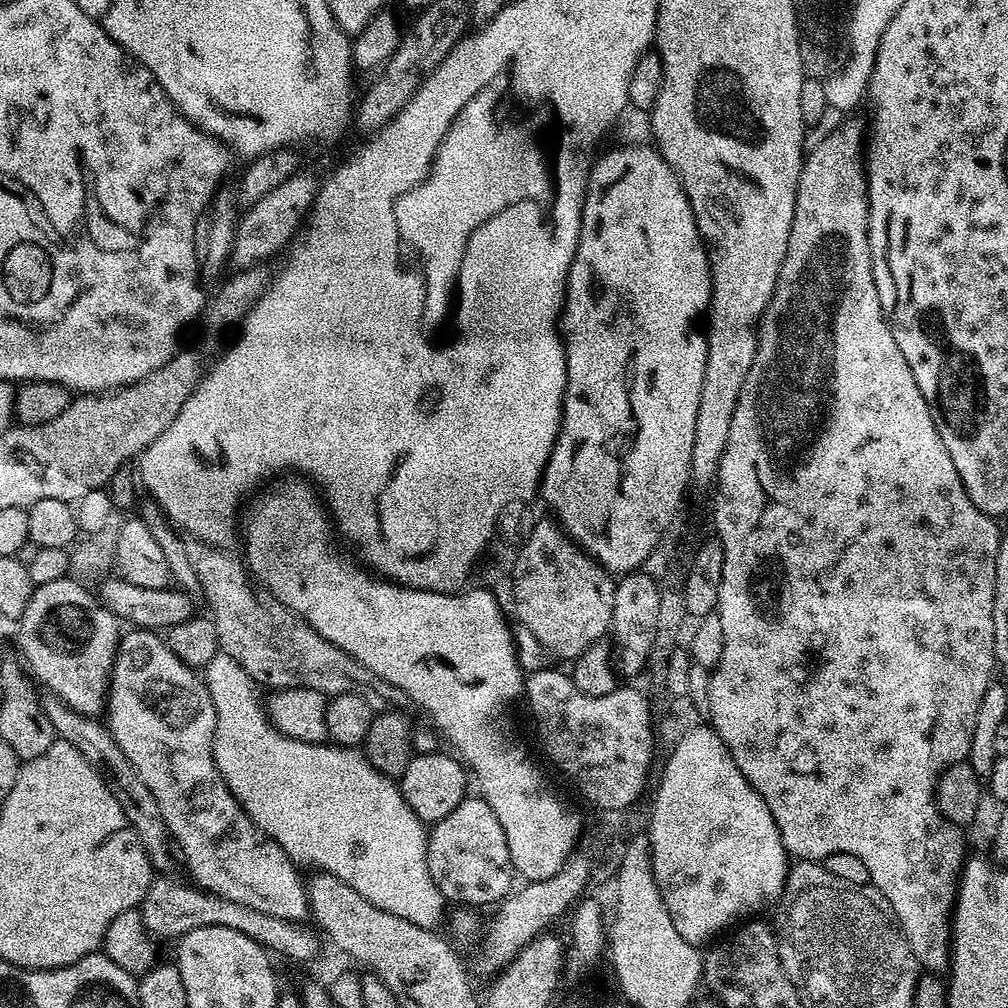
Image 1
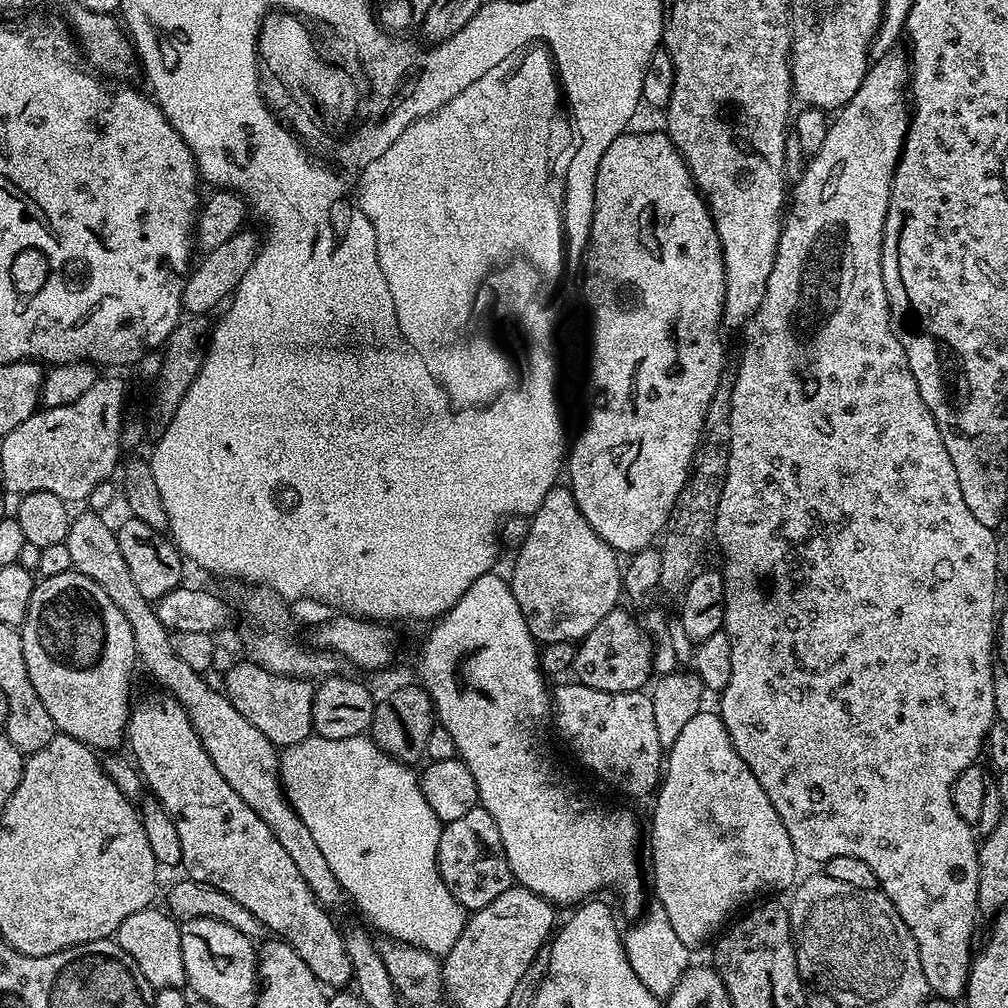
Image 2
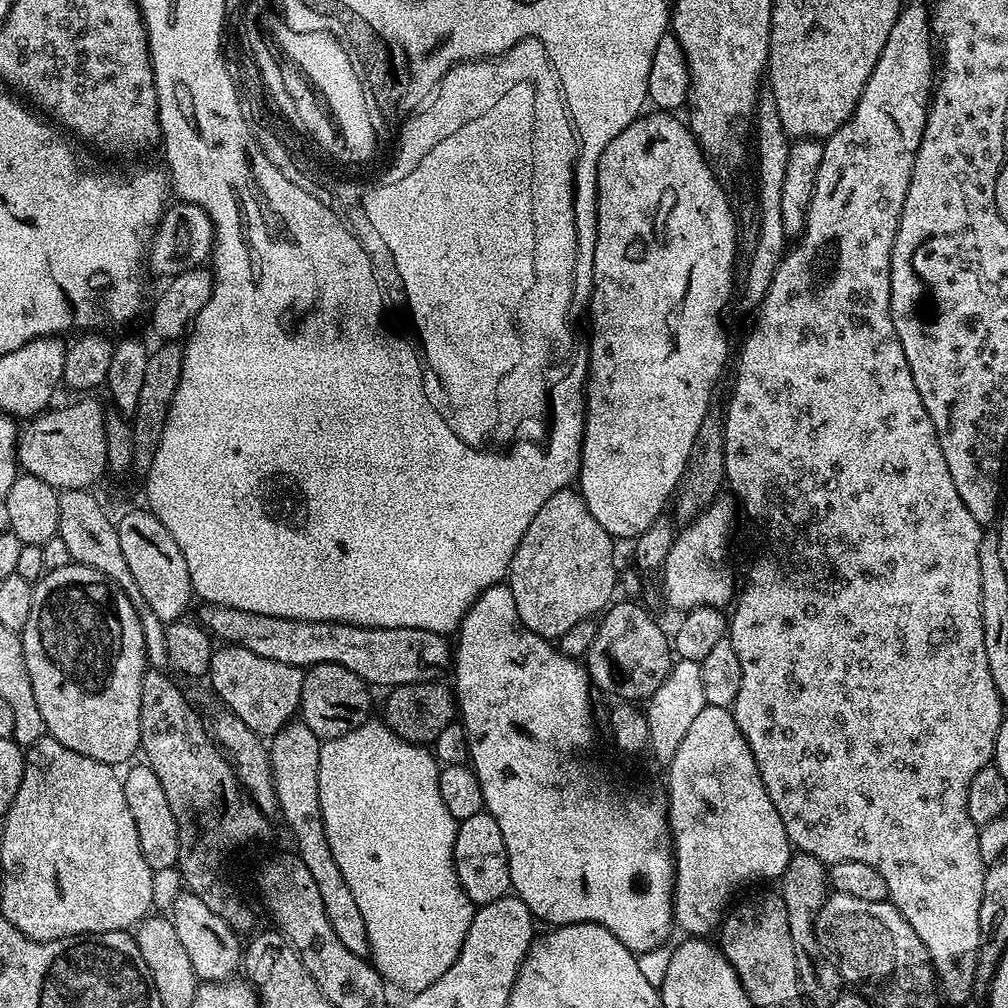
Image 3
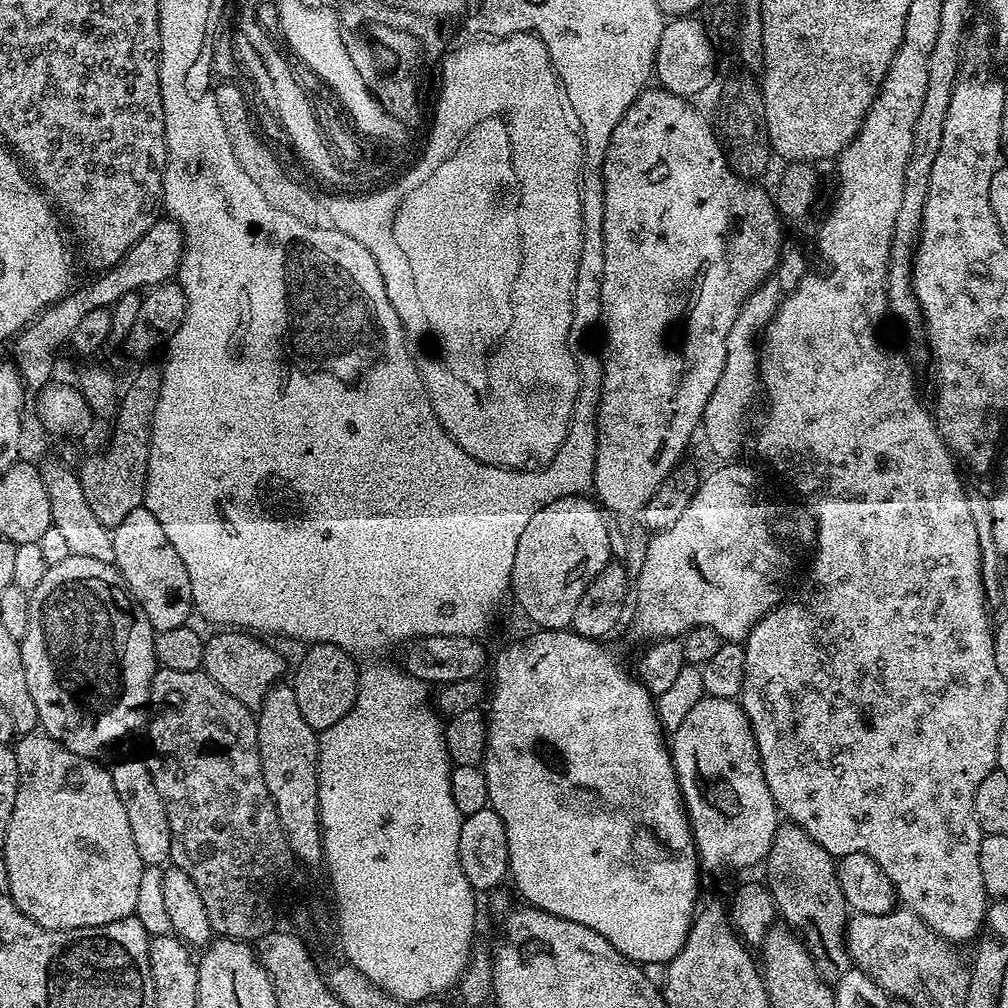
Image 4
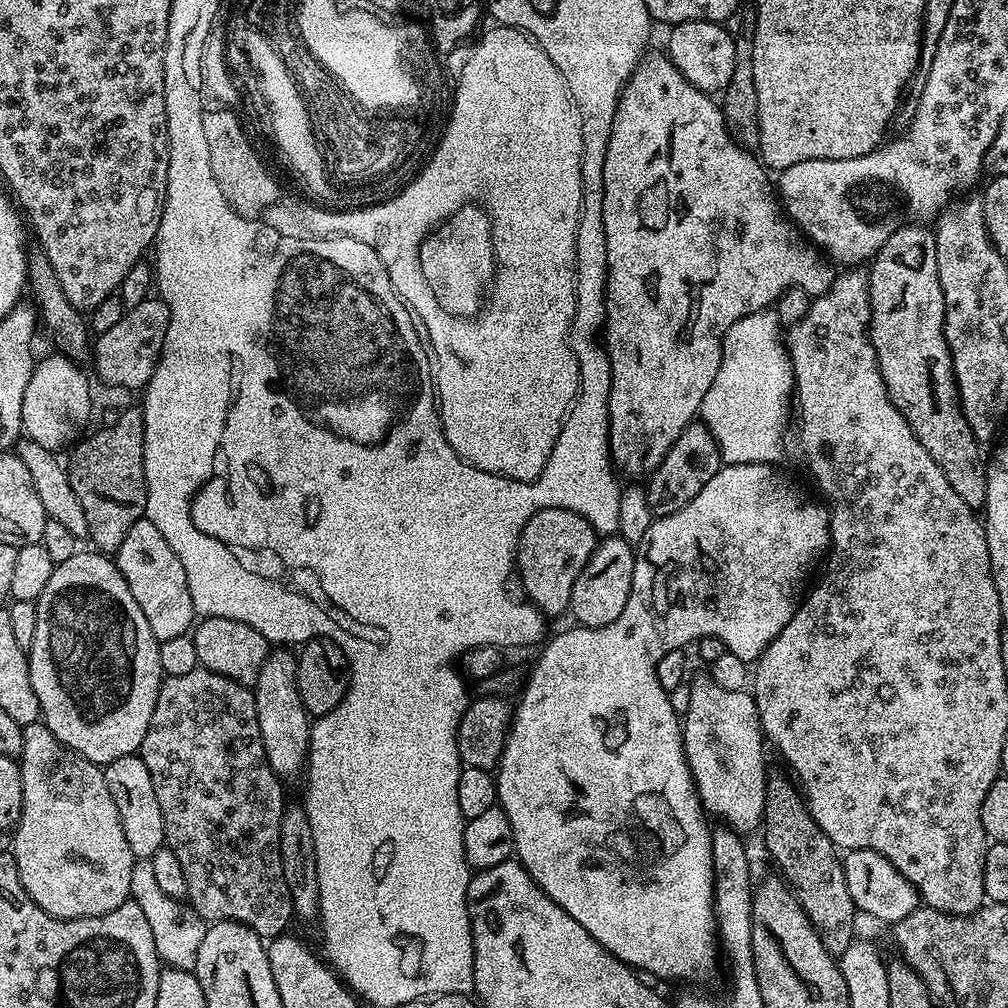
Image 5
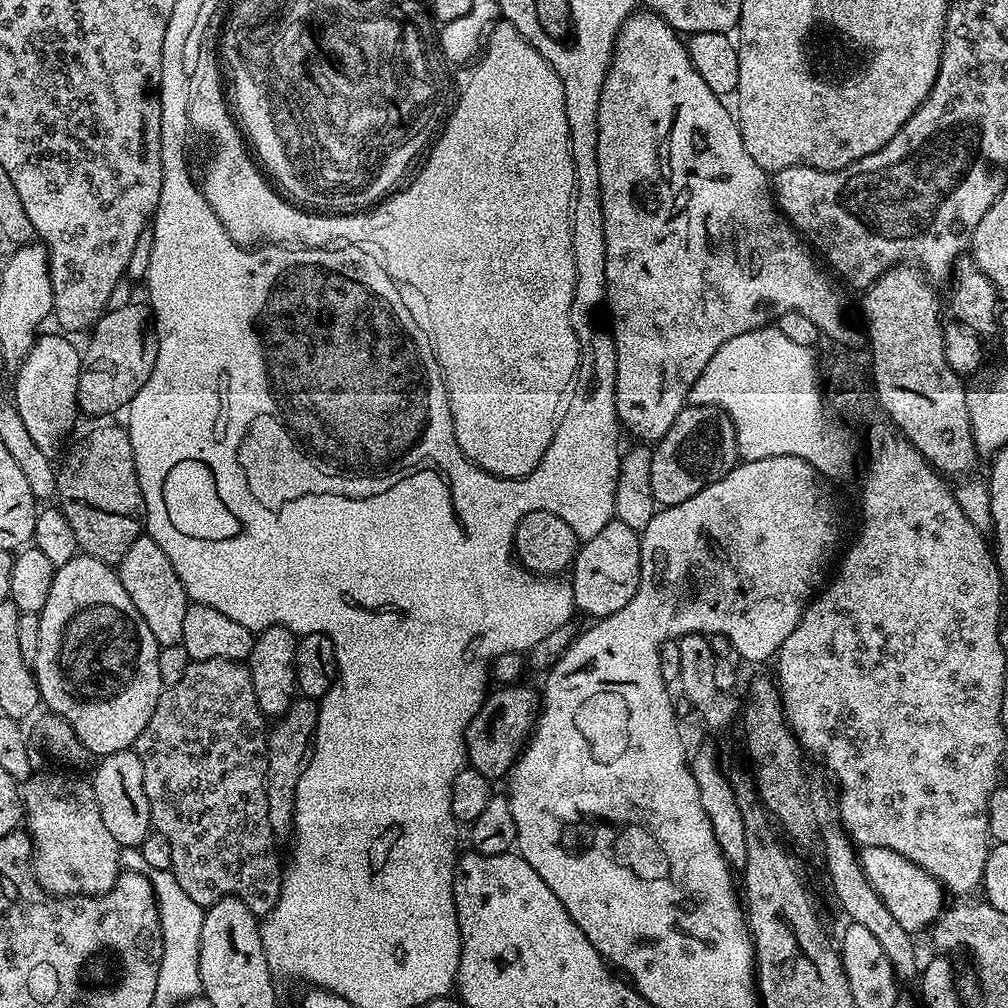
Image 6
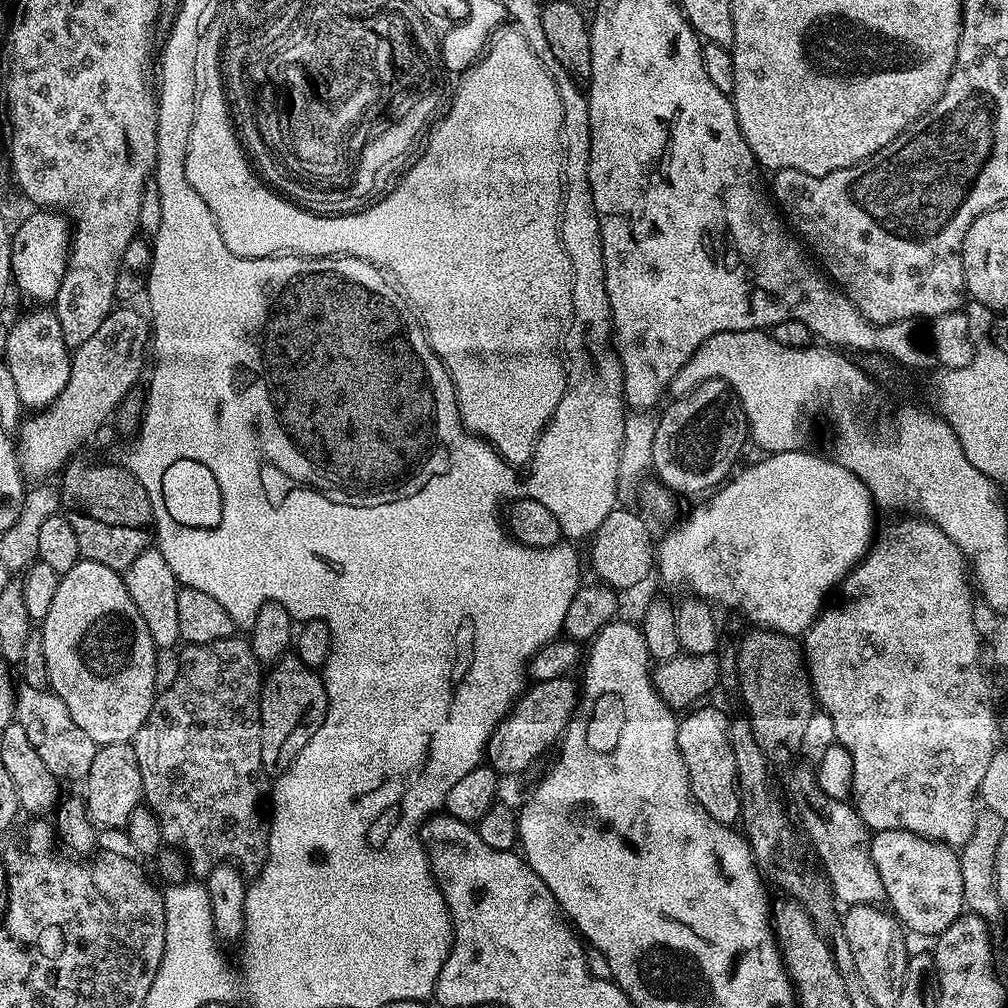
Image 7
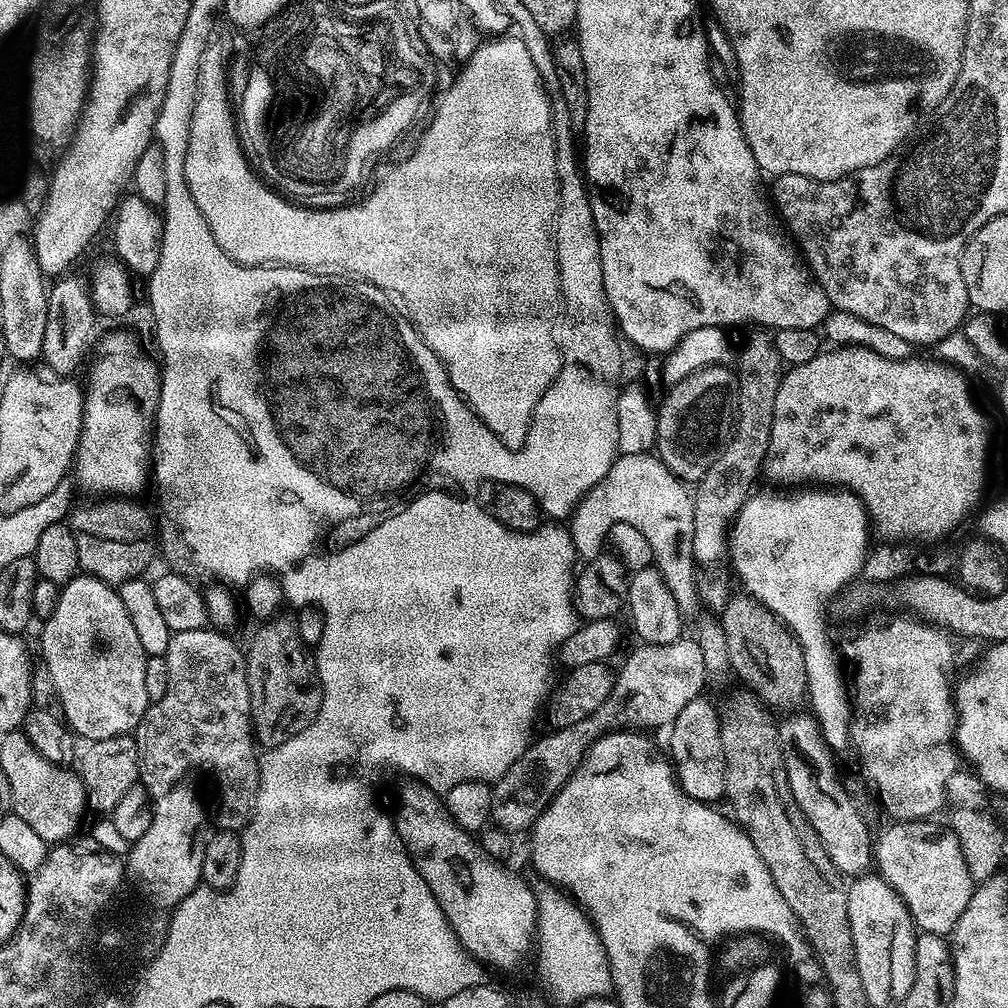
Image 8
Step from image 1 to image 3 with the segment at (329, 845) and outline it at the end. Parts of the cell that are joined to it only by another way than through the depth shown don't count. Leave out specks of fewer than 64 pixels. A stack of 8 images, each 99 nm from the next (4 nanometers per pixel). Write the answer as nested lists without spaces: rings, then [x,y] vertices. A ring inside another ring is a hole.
[[[369,718],[362,726],[350,730],[333,740],[325,740],[320,745],[320,757],[318,758],[318,794],[322,806],[322,818],[326,838],[330,842],[330,850],[334,854],[334,862],[338,862],[338,870],[342,870],[342,878],[346,878],[346,886],[350,886],[350,894],[354,894],[358,901],[358,910],[362,910],[362,922],[366,924],[368,946],[370,949],[370,963],[389,985],[397,984],[405,988],[405,993],[415,994],[426,990],[458,958],[458,950],[462,950],[462,942],[466,942],[466,930],[470,930],[470,922],[474,918],[477,905],[462,890],[462,886],[456,877],[454,866],[454,842],[458,822],[446,810],[446,802],[442,802],[442,790],[438,790],[438,778],[440,777],[441,765],[435,755],[427,747],[419,744],[411,744],[389,730],[379,719]]]

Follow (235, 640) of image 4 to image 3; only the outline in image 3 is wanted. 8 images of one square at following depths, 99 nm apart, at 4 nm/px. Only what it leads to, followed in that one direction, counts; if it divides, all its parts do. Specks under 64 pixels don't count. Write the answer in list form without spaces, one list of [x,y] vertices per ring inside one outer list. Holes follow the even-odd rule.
[[[220,646],[213,651],[210,670],[206,677],[207,683],[212,683],[216,696],[225,704],[227,711],[246,722],[250,730],[261,738],[271,738],[278,730],[292,723],[294,717],[300,711],[300,699],[302,698],[302,682],[305,669],[298,666],[290,666],[286,662],[274,662],[274,658],[261,658],[259,654],[253,654],[242,646]]]

